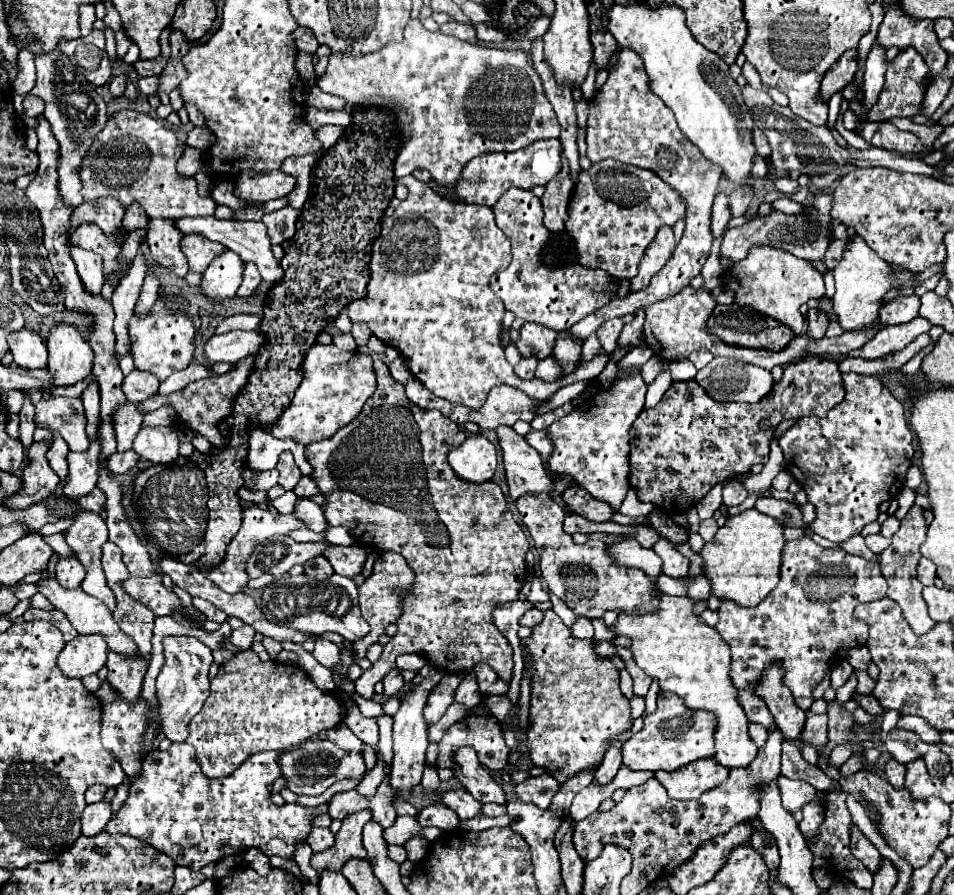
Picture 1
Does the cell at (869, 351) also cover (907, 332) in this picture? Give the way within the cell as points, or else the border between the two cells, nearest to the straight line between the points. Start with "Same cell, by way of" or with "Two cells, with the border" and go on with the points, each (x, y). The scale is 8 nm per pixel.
Same cell, by way of (888, 345)

